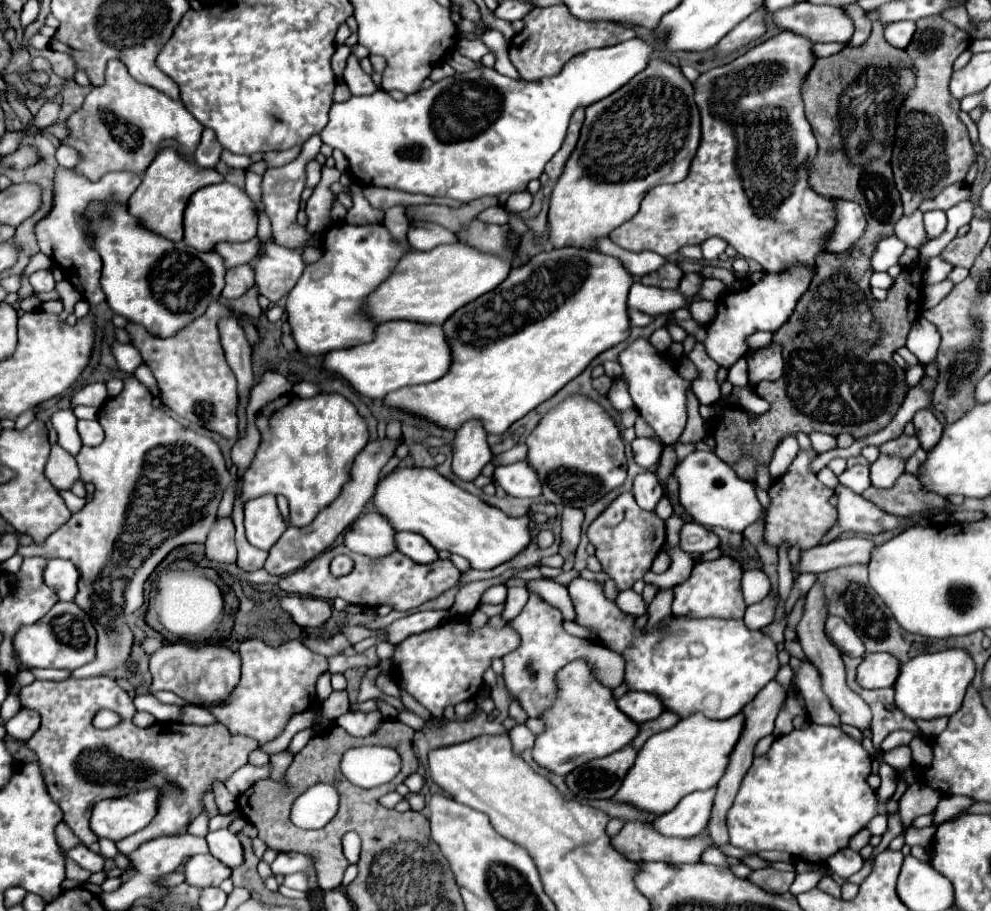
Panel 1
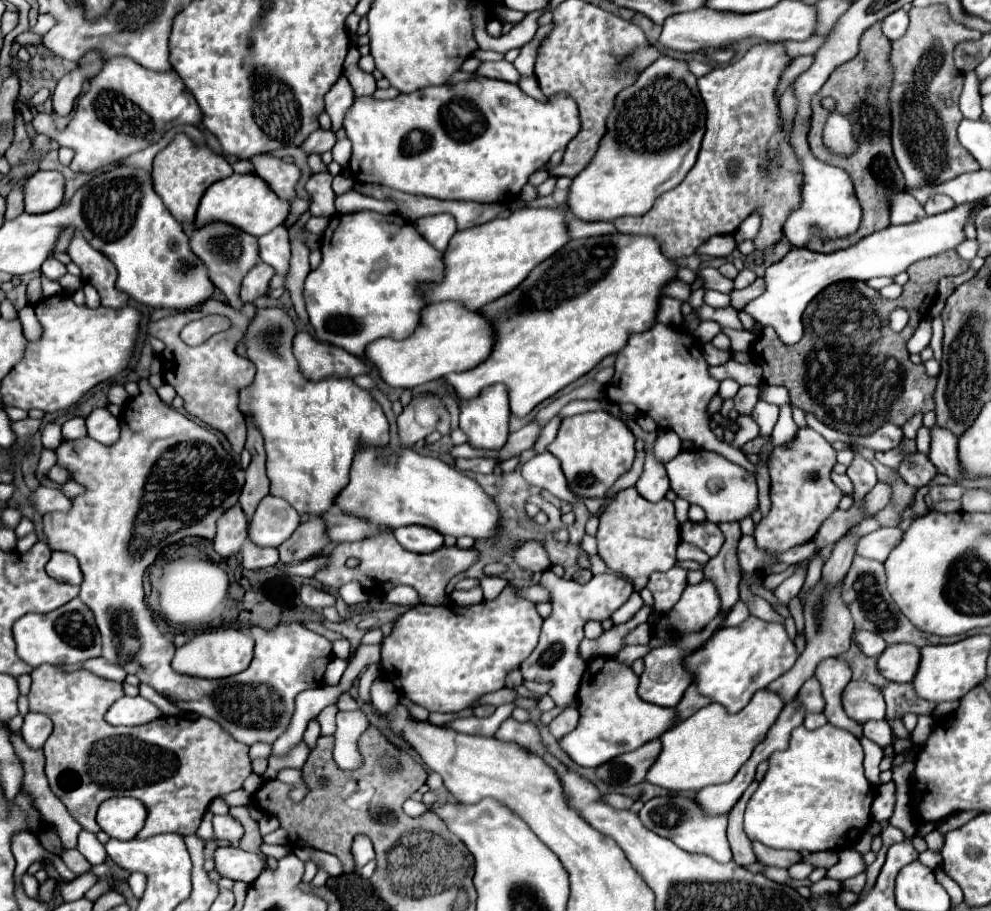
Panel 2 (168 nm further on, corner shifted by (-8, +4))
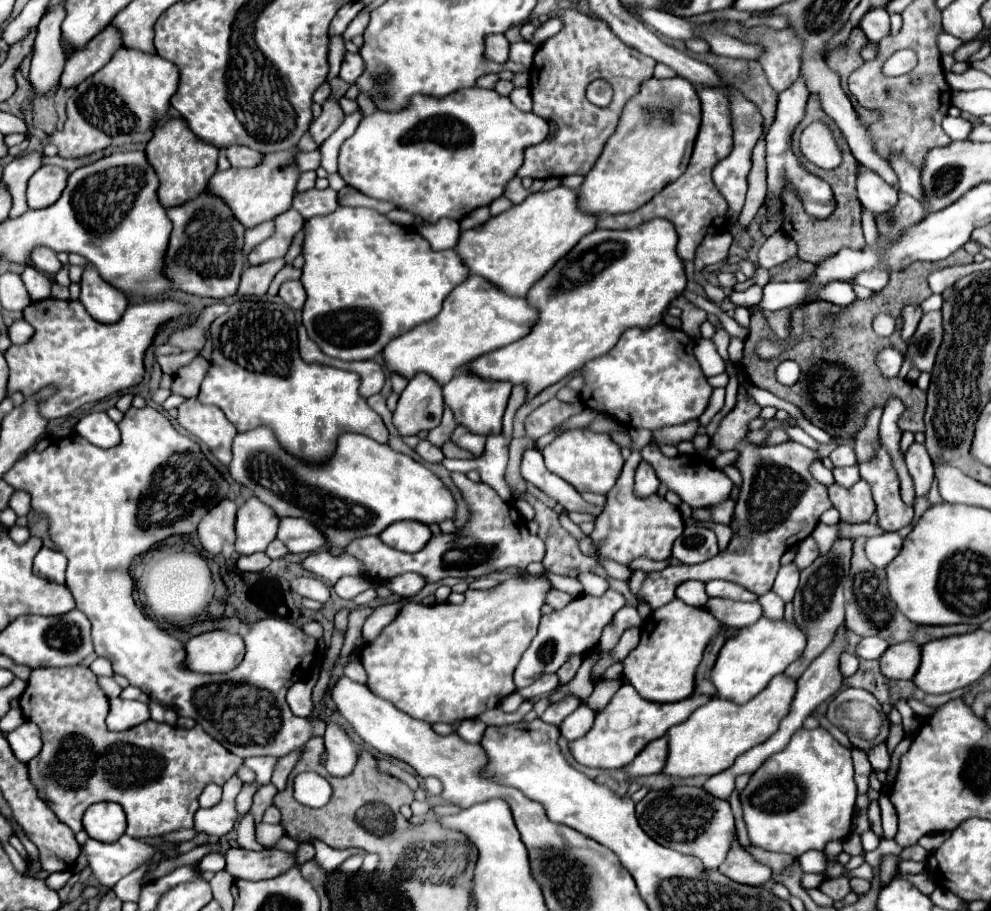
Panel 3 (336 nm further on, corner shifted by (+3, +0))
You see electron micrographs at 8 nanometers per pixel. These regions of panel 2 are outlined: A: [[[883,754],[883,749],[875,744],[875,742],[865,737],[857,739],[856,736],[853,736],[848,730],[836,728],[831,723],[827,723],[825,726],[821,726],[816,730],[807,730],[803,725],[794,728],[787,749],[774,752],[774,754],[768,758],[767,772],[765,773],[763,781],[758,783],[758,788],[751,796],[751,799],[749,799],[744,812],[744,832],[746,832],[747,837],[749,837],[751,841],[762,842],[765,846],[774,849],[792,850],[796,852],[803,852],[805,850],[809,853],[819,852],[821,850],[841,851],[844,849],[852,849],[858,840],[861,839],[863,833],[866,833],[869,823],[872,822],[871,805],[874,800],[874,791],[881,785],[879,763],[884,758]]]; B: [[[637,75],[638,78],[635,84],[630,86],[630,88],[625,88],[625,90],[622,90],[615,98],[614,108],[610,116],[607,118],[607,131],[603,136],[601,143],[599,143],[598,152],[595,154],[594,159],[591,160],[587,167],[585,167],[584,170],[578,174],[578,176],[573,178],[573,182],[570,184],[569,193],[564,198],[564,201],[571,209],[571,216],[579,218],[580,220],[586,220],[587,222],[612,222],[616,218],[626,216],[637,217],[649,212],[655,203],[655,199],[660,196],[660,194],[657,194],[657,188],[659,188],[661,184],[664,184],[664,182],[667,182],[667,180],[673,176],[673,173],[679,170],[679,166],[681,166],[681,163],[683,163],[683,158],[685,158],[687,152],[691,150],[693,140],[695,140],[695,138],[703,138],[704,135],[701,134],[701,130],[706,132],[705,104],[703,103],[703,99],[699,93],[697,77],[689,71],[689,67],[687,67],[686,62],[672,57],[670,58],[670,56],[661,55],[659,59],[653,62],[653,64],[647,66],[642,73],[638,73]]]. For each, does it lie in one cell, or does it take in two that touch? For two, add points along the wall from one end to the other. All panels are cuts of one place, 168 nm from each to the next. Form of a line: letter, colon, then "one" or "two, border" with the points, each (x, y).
A: two, border (860, 739), (859, 742), (863, 751), (863, 775), (874, 789)
B: one

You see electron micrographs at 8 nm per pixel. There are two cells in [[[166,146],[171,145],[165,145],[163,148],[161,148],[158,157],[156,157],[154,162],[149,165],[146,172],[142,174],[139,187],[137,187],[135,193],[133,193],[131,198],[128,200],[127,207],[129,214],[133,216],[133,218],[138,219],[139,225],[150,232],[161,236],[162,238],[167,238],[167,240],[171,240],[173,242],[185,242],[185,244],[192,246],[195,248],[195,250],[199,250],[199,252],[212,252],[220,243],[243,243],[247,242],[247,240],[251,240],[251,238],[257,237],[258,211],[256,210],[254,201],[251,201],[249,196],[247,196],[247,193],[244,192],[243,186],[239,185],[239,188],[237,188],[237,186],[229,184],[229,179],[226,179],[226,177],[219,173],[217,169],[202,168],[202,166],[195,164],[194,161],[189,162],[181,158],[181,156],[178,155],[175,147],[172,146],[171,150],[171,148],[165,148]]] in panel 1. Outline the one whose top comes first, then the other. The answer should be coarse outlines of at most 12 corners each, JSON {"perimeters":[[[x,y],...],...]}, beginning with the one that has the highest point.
{"perimeters":[[[161,148],[129,198],[141,227],[183,241],[184,210],[204,186],[224,182]],[[229,179],[188,200],[185,244],[212,252],[257,237],[258,211]]]}

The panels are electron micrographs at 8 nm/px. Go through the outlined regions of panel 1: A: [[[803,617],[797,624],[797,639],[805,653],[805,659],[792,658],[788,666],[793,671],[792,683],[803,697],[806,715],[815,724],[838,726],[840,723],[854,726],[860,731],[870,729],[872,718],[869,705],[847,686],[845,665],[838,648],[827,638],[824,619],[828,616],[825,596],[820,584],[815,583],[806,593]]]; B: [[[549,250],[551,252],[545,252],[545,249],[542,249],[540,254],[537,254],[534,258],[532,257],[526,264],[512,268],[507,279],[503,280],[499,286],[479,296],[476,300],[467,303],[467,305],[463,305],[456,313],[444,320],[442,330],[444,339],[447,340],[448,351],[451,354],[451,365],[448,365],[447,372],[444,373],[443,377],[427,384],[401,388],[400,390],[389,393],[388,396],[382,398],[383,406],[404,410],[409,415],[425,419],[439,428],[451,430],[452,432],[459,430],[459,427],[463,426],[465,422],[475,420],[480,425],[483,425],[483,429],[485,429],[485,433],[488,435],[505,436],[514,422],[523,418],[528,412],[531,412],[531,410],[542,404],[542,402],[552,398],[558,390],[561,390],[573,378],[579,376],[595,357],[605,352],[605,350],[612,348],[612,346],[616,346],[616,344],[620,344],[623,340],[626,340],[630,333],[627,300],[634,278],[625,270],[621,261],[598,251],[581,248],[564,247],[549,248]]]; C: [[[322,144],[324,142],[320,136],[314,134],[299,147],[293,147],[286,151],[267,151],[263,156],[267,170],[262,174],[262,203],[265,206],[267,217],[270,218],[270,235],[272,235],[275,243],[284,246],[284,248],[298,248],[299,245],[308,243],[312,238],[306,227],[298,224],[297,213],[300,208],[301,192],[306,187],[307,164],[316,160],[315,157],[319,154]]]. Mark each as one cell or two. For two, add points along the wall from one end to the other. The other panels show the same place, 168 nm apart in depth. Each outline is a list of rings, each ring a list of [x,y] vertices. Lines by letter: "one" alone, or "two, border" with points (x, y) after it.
A: two, border (803, 659), (807, 660), (818, 672), (820, 688), (831, 707), (837, 713), (840, 722)
B: one
C: two, border (302, 145), (299, 153), (285, 165), (269, 167), (267, 169)

